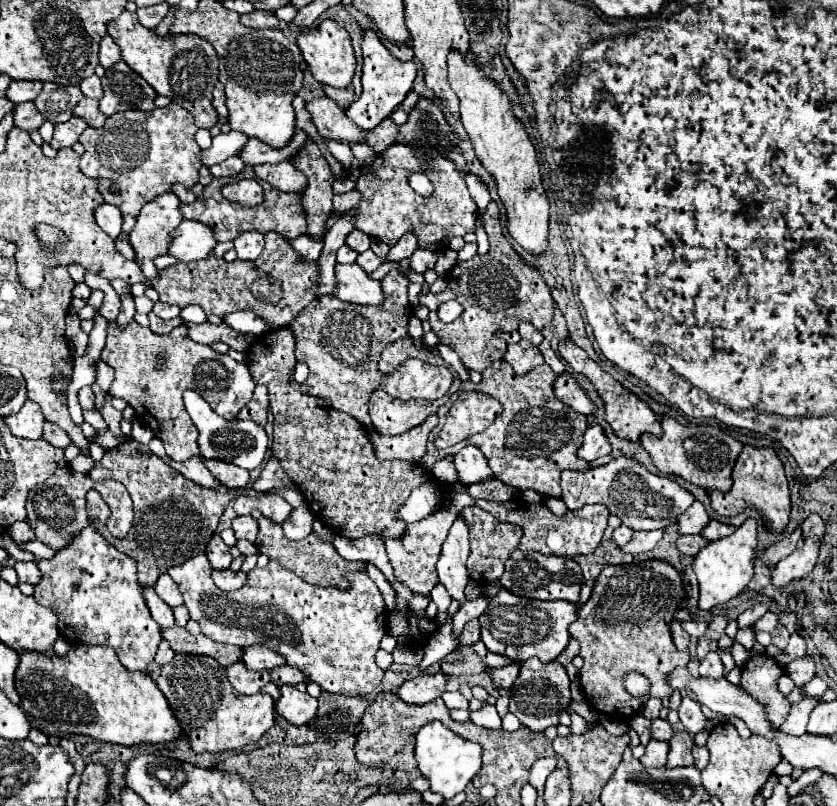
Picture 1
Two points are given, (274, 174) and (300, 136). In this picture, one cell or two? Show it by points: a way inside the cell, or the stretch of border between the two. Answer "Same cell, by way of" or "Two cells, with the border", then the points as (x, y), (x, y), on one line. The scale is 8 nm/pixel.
Two cells, with the border (250, 167), (261, 164), (279, 165), (280, 163), (290, 161)

